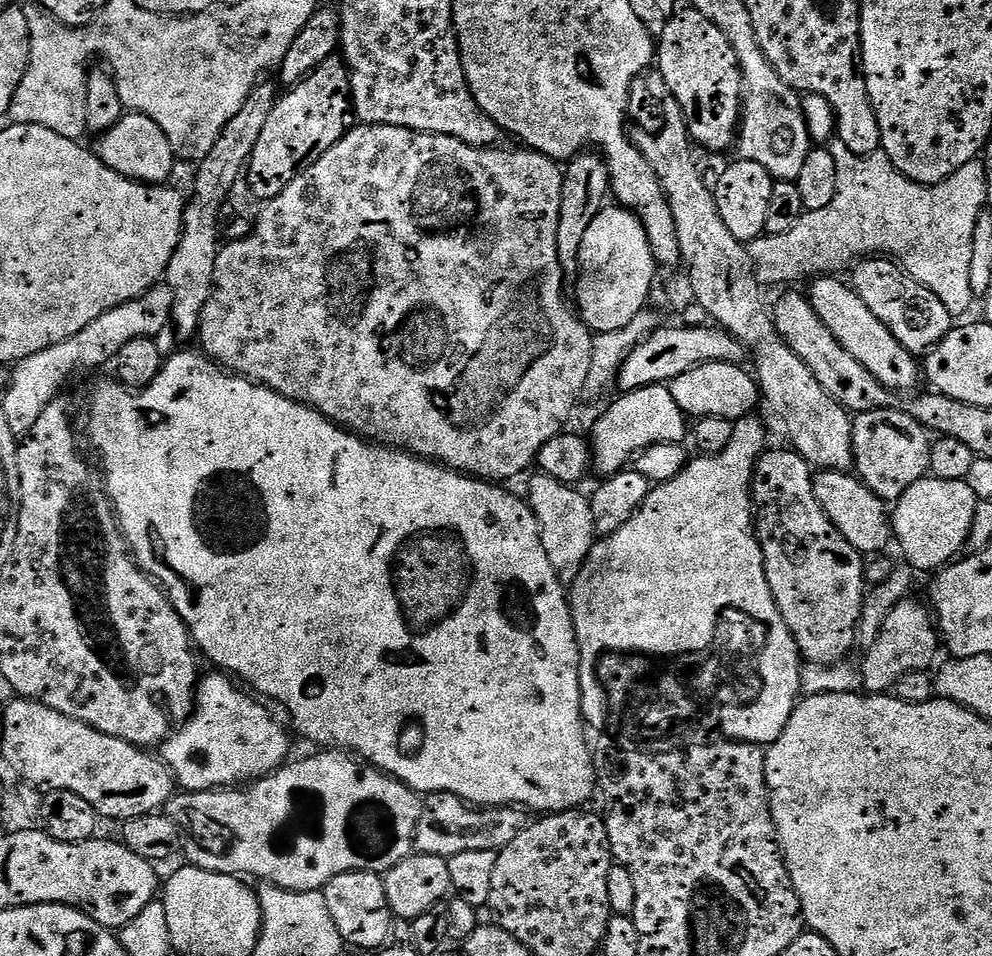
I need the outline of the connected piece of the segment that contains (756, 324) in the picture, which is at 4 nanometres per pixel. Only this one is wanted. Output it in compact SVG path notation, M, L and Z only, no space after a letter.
M652 70L640 77L634 85L630 103L630 120L636 125L631 125L630 139L636 149L650 162L660 184L664 187L664 198L667 211L670 213L674 225L674 237L680 247L680 256L688 267L688 280L692 283L692 292L695 303L700 304L708 311L709 317L718 319L719 327L725 328L731 336L735 336L745 349L750 353L750 364L754 369L754 379L760 385L760 395L763 403L769 404L780 415L782 423L788 427L792 435L791 447L800 453L803 460L816 470L831 470L833 472L849 471L856 463L855 450L852 448L852 421L847 408L844 408L818 383L818 378L810 374L810 366L794 350L790 350L787 340L780 337L776 329L773 313L764 305L764 292L756 268L748 253L745 241L734 238L722 222L722 214L718 214L718 202L715 191L704 181L700 168L696 165L696 156L692 153L694 141L688 134L688 123L684 120L684 111L679 102L674 98L670 86L666 86L664 77L659 71Z

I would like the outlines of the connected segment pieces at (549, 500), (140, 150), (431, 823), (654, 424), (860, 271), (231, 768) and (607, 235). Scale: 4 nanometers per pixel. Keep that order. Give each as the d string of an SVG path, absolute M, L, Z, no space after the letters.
M536 474L528 484L528 496L526 495L526 503L536 515L540 527L542 546L546 546L546 558L550 558L550 566L554 566L558 578L565 586L571 585L578 578L582 566L588 561L592 545L598 539L592 501L587 495L583 496L576 491L580 490L571 484L563 484L549 476Z
M125 111L124 117L114 126L104 132L100 137L100 145L95 145L94 151L101 162L110 166L118 174L122 174L131 180L137 180L140 184L164 186L169 183L172 171L178 165L178 157L172 148L170 138L154 122L154 118L146 118L144 112Z
M433 792L423 801L423 805L414 845L415 851L422 854L447 858L454 854L466 854L466 850L496 852L505 848L526 827L525 813L516 806L482 808L449 792Z
M655 384L617 397L608 412L597 418L590 435L594 468L597 473L601 472L601 477L607 478L616 472L625 471L650 446L685 443L684 435L689 435L690 424L678 402L674 402L671 387Z
M864 258L855 265L856 273L850 277L850 283L856 293L870 306L874 318L892 331L894 338L902 342L906 351L913 354L927 354L950 334L954 327L954 318L950 310L922 282L914 279L891 258Z
M212 670L205 680L203 677L199 681L196 689L196 707L192 716L187 722L180 725L162 745L162 759L168 769L172 771L172 775L176 777L176 783L183 791L210 792L224 790L229 786L240 786L245 782L255 782L275 772L289 759L289 729L287 727L284 729L268 713L267 706L269 707L269 705L267 703L264 705L259 702L264 703L223 671Z
M606 206L594 218L590 230L586 230L586 239L582 242L580 251L580 273L578 287L575 289L578 300L578 315L593 333L622 330L639 312L645 311L649 303L652 286L657 283L656 256L652 253L653 241L650 239L643 220L635 212L623 206Z

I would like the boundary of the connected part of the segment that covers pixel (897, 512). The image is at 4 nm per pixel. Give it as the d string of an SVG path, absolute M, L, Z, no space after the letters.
M925 478L914 482L914 486L910 486L910 490L906 490L906 494L902 494L902 498L895 501L894 511L891 513L894 540L897 545L900 543L900 552L907 564L917 573L932 574L953 563L965 551L968 543L970 526L974 526L976 501L974 490L970 490L967 480Z

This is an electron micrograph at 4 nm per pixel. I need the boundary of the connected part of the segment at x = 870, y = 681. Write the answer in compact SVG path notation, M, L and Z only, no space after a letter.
M915 598L898 602L898 606L890 610L884 628L872 641L871 648L863 653L863 691L868 694L884 694L895 689L896 683L906 674L929 671L940 648L942 652L942 637L934 627L934 616L929 605L919 604Z

